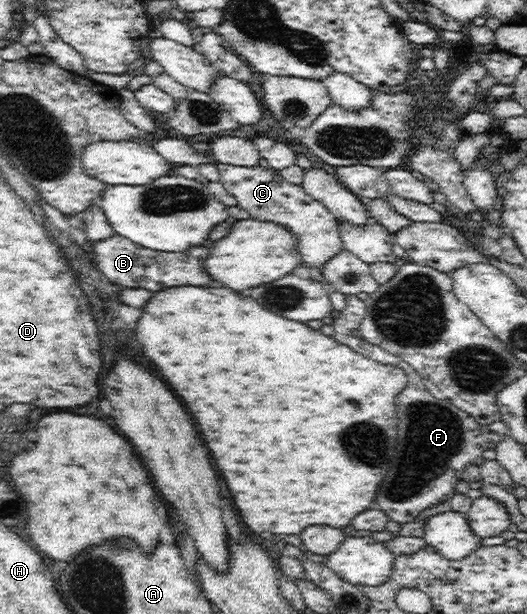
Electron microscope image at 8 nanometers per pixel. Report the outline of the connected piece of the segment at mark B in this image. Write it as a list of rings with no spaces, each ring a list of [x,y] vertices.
[[[115,234],[107,239],[91,243],[93,253],[97,255],[97,265],[112,284],[124,285],[126,288],[149,289],[161,291],[175,285],[213,285],[211,275],[203,267],[203,259],[209,257],[209,247],[195,247],[183,253],[167,253],[143,247],[122,235]]]

